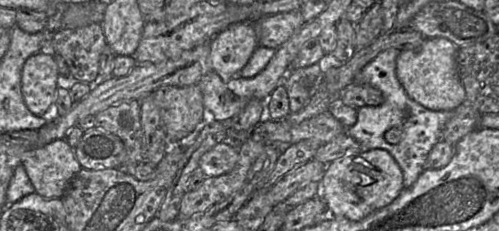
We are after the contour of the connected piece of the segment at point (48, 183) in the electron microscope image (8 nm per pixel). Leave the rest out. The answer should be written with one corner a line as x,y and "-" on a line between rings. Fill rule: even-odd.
65,139
26,150
22,153
21,165
35,193
47,199
60,198
70,180
81,170
74,148

